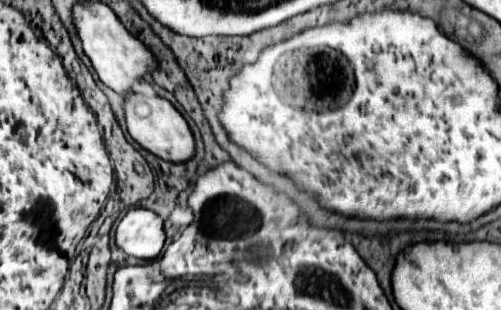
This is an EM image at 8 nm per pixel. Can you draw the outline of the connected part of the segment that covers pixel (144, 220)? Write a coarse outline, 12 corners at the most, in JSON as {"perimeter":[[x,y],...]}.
{"perimeter":[[132,208],[116,228],[128,256],[154,260],[164,220]]}

